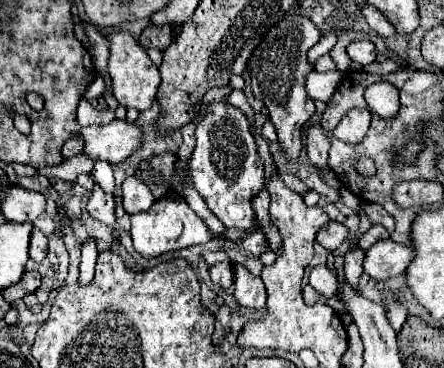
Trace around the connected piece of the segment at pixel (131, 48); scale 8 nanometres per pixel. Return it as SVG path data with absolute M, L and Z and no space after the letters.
M124 29L110 31L106 35L108 47L110 47L110 59L108 59L108 73L112 77L112 95L118 99L122 107L134 107L136 111L146 111L154 103L160 75L158 67L150 61L148 53L140 47L140 43Z

